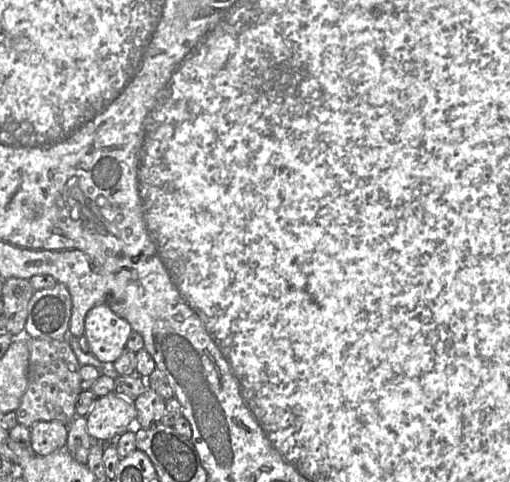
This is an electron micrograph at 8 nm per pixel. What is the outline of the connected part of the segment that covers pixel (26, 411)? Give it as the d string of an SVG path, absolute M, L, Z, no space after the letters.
M26 338L29 349L28 381L16 409L18 423L30 428L38 421L59 421L68 425L76 416L76 402L82 392L81 364L66 339Z

